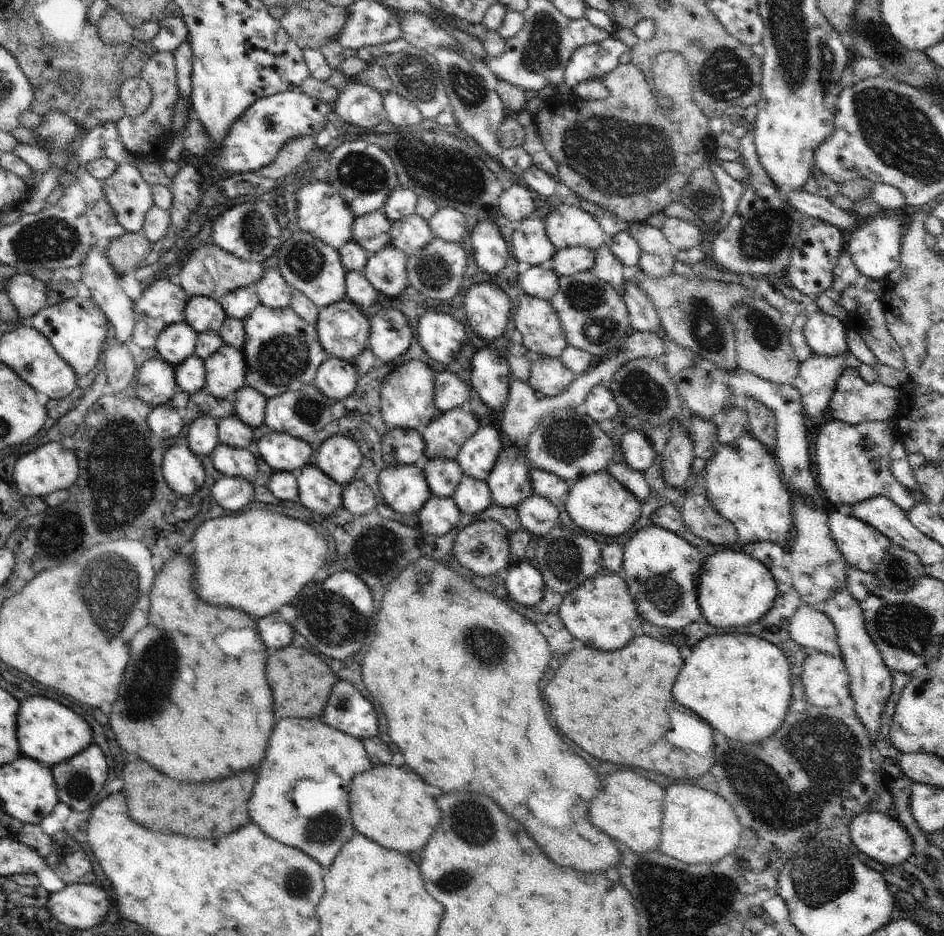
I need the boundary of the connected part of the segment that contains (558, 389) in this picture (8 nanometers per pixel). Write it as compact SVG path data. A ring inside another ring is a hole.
M538 356L532 364L528 384L546 397L555 397L562 394L577 377L562 364L560 357Z

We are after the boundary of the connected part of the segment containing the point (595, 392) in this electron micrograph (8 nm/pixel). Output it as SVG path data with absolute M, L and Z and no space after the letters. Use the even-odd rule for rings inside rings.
M598 384L586 396L586 400L577 406L578 414L586 414L591 420L600 423L613 419L619 413L619 406L607 384Z

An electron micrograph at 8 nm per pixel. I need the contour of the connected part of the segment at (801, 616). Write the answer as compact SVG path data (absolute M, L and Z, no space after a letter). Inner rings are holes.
M803 603L790 619L789 633L792 640L813 652L841 657L837 633L832 620L822 612Z

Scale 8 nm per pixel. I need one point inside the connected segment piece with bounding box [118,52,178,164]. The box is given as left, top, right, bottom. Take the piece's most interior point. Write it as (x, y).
(148, 136)

